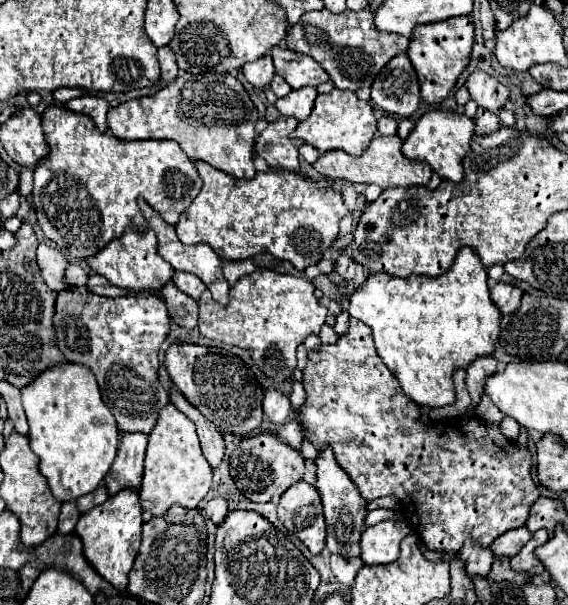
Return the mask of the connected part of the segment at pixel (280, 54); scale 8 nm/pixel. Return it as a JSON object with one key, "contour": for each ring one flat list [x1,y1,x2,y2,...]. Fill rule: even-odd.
{"contour":[[277,46,271,50,271,56,275,62,277,74,281,78,285,78,287,84,291,84,293,88,319,86,321,82,329,80,325,70,321,70,321,66,317,66,317,62,313,62,313,58,309,58,305,54,291,52,289,48,281,50]]}

